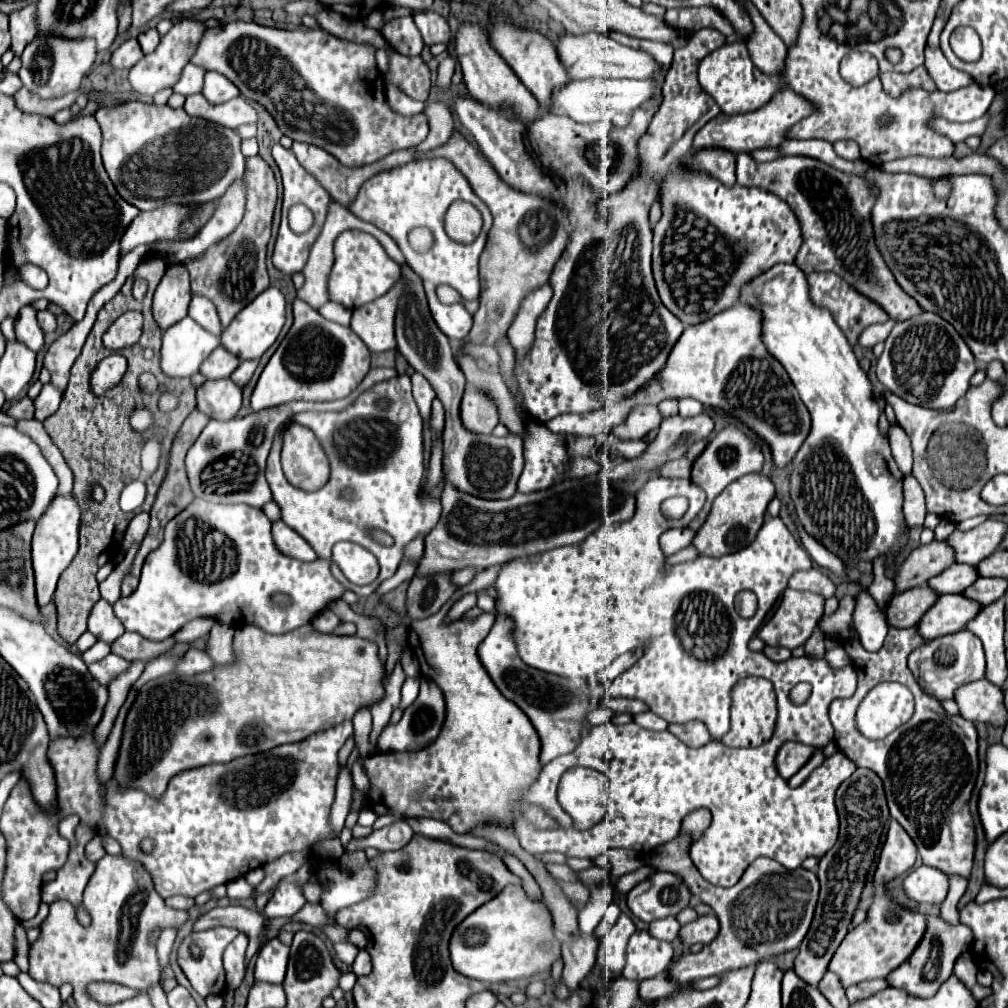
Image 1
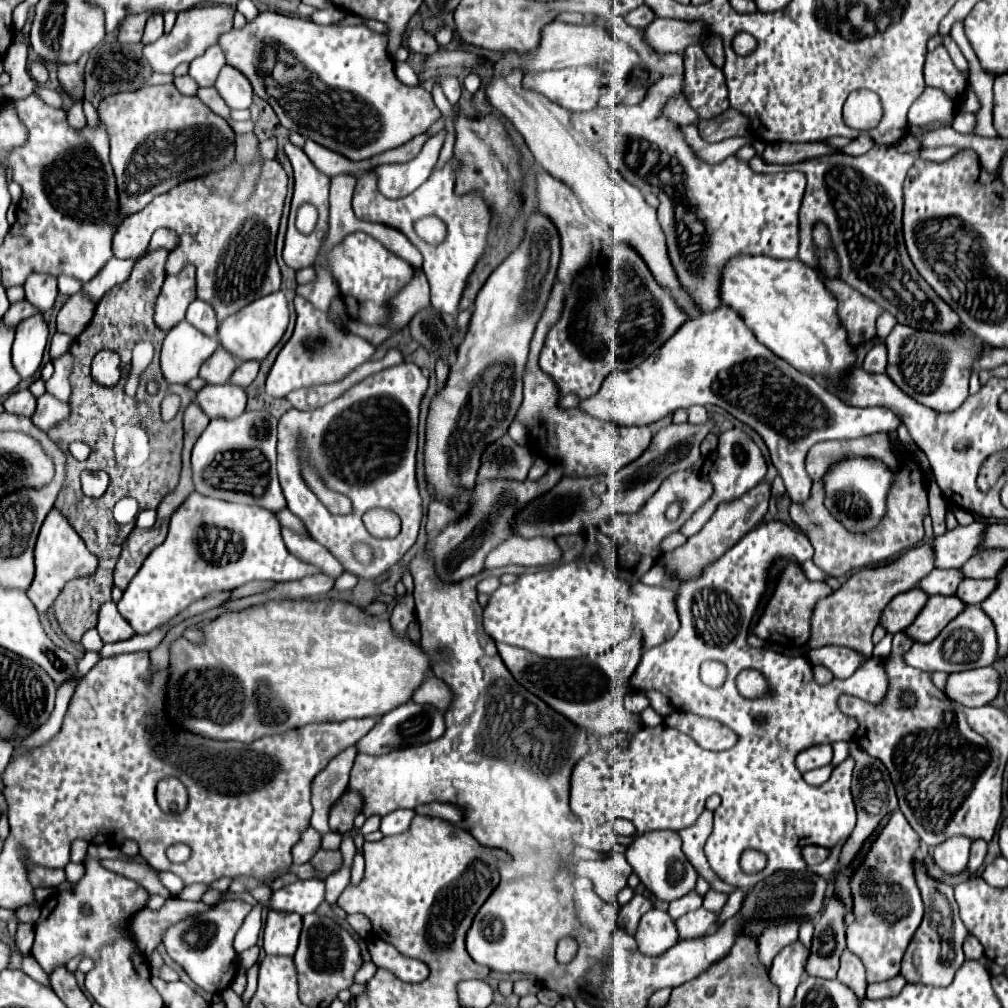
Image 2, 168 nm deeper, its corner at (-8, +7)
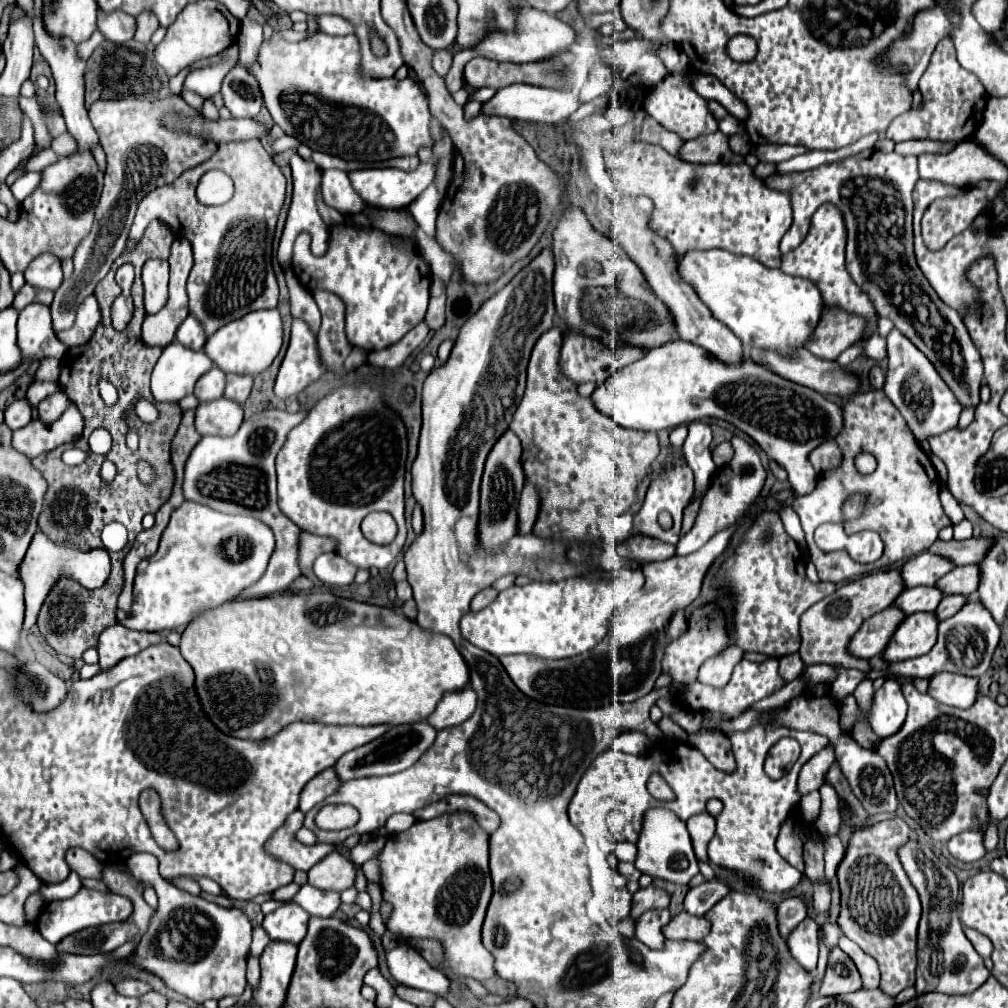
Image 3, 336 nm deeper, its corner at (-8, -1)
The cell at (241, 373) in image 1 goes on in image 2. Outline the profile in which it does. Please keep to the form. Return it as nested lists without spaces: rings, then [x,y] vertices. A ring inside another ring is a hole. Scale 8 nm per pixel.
[[[244,361],[244,363],[238,365],[238,369],[236,369],[234,375],[230,377],[230,381],[232,381],[234,385],[248,387],[248,385],[256,379],[256,375],[258,375],[258,367],[260,367],[260,363],[256,363],[256,361]]]

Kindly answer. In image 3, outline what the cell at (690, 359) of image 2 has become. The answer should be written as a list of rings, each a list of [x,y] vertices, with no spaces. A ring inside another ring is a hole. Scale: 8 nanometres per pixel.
[[[674,339],[666,345],[650,349],[642,359],[630,363],[616,373],[610,375],[596,391],[592,393],[592,401],[598,411],[612,417],[618,425],[626,429],[640,429],[640,431],[662,431],[674,429],[678,425],[688,425],[692,421],[700,421],[704,417],[716,417],[732,423],[746,435],[750,435],[770,459],[780,463],[788,471],[788,481],[798,495],[808,495],[816,487],[816,471],[808,461],[808,453],[816,449],[820,443],[836,439],[842,429],[842,409],[828,401],[824,395],[804,387],[780,379],[772,371],[762,365],[752,363],[748,357],[738,365],[726,365],[710,357],[702,347],[694,343]]]

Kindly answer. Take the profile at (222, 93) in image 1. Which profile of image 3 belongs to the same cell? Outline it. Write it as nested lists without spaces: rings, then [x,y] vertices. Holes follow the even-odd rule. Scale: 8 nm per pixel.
[[[236,65],[224,77],[222,97],[232,117],[256,117],[264,105],[264,99],[254,75],[248,73],[242,65]]]

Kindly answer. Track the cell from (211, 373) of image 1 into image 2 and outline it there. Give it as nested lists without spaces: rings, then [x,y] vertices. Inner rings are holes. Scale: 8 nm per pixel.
[[[220,347],[220,351],[216,351],[216,355],[212,355],[212,359],[208,359],[208,363],[204,363],[204,367],[200,369],[200,377],[206,383],[226,383],[230,381],[232,373],[236,371],[240,359],[236,359],[232,353],[224,351],[224,347]]]

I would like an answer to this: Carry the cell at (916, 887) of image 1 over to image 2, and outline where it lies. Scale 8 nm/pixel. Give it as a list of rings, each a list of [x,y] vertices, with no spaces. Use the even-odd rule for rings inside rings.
[[[954,837],[934,849],[932,861],[938,869],[942,869],[942,873],[958,875],[966,869],[968,853],[970,853],[970,841],[964,837]]]

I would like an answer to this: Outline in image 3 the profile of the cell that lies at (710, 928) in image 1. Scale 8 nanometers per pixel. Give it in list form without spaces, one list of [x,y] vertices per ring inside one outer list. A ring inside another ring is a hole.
[[[686,911],[678,913],[670,919],[668,927],[664,927],[666,939],[688,939],[688,941],[702,941],[710,931],[710,923],[704,917],[688,915]]]

